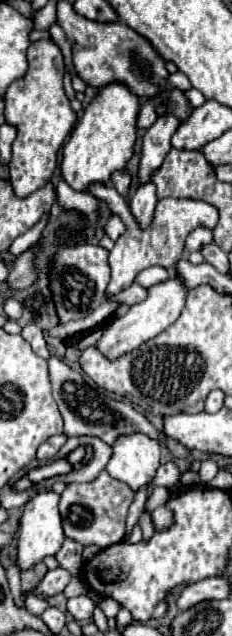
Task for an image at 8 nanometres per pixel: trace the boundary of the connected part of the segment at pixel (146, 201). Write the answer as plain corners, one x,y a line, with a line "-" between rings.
152,182
138,186
138,190
136,190
136,194
132,196
132,202
130,202
130,212
136,218
140,228
148,228
150,226
150,222
154,218
156,202
158,202
156,186

